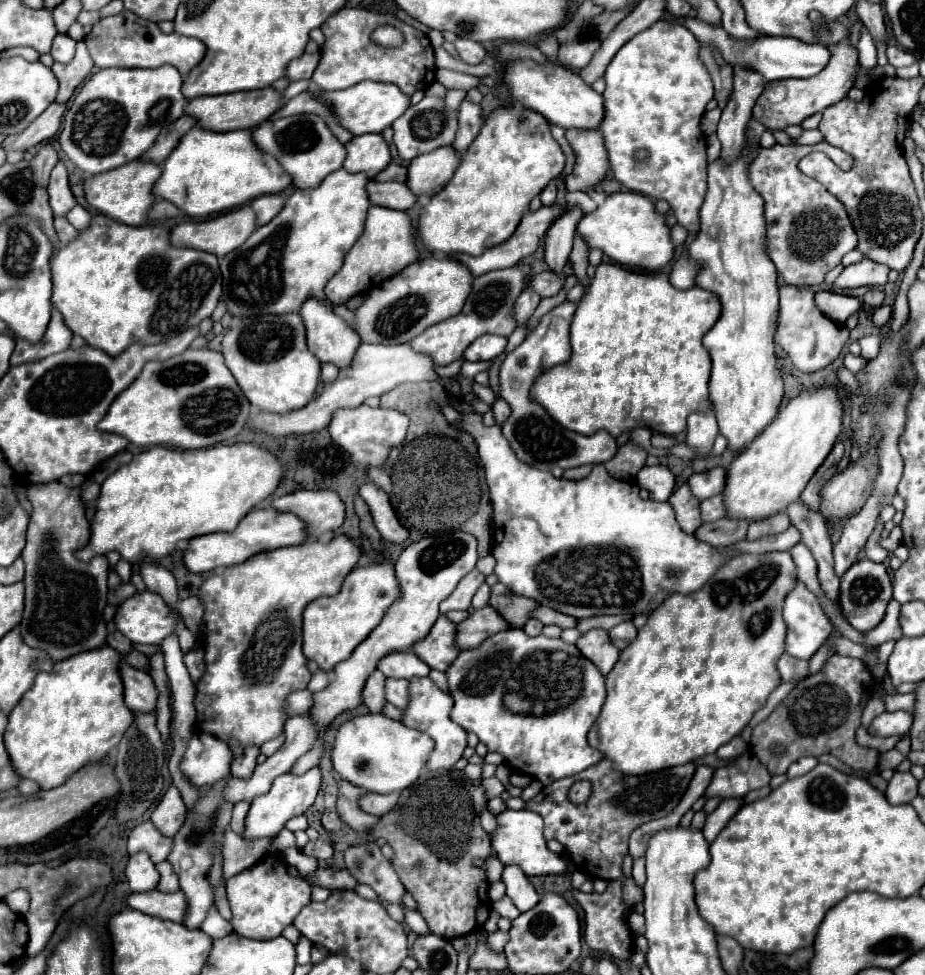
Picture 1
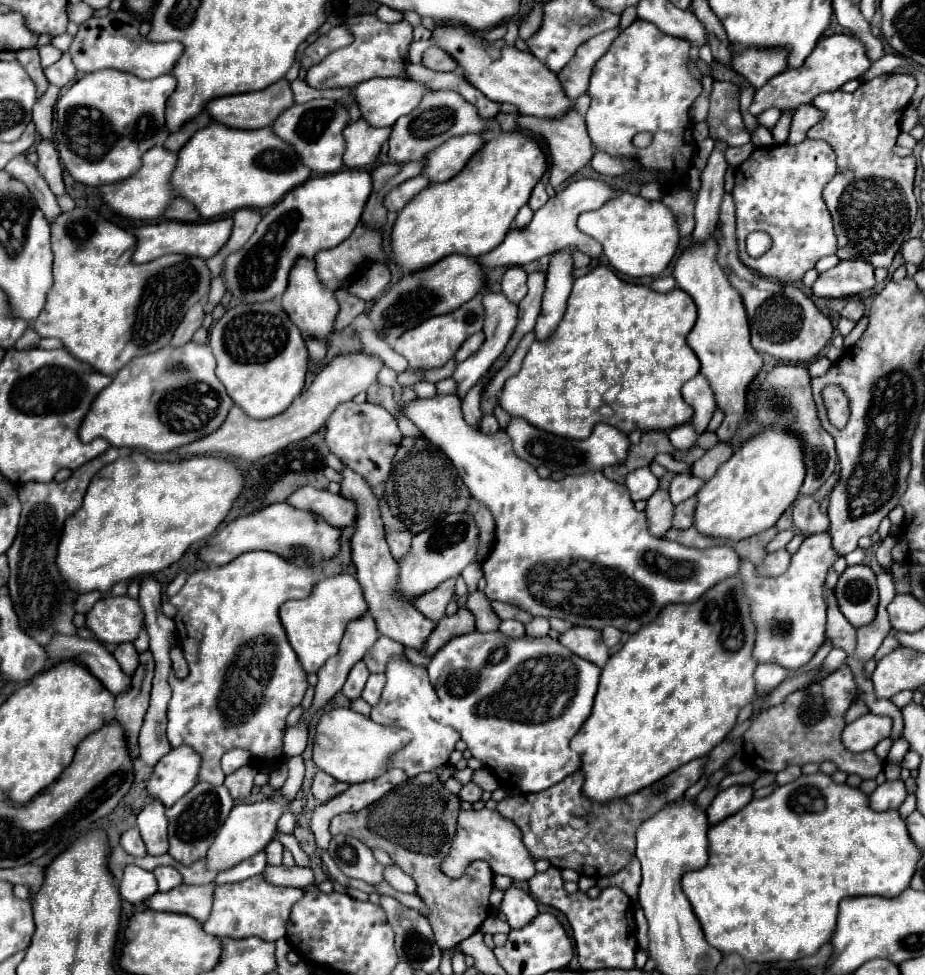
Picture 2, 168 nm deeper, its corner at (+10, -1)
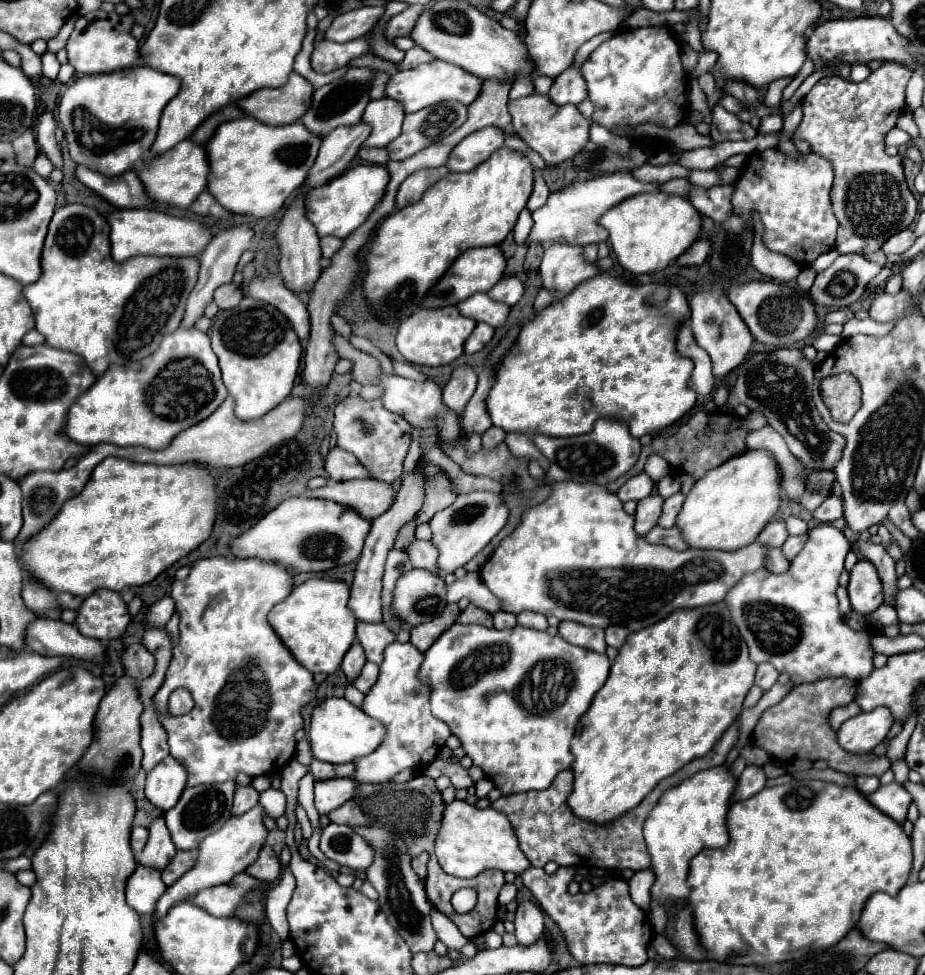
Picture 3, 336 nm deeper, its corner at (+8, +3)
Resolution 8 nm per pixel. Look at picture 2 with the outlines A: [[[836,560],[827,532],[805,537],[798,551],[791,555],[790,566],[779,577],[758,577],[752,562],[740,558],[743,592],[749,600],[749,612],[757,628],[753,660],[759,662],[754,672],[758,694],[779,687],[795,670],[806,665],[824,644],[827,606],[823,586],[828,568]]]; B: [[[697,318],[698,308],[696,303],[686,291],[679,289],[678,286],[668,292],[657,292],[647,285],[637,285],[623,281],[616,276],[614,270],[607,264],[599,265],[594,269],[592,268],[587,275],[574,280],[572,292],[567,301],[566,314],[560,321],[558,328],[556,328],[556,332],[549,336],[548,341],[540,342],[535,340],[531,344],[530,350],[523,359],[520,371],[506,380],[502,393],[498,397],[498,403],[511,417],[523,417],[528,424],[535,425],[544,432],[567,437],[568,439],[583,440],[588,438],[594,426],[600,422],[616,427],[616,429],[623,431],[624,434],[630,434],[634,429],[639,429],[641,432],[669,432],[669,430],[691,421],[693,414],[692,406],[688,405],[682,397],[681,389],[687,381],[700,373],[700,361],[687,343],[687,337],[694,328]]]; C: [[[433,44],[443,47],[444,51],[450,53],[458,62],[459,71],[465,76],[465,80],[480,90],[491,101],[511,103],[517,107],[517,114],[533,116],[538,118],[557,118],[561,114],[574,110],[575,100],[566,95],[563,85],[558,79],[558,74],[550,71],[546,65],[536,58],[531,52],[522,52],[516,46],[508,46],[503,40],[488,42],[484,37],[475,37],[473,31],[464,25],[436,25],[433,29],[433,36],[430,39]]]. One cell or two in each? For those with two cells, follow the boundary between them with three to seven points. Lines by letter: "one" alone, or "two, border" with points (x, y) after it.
A: two, border (759, 664), (772, 661), (781, 664), (791, 673)
B: one
C: one

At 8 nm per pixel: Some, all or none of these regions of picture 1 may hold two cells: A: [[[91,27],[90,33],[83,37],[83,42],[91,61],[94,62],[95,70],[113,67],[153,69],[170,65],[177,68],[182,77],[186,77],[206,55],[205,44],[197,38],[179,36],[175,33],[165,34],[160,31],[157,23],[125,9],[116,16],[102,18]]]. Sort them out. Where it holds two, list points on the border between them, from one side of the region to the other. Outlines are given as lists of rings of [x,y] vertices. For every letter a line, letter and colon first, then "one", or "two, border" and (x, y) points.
A: one

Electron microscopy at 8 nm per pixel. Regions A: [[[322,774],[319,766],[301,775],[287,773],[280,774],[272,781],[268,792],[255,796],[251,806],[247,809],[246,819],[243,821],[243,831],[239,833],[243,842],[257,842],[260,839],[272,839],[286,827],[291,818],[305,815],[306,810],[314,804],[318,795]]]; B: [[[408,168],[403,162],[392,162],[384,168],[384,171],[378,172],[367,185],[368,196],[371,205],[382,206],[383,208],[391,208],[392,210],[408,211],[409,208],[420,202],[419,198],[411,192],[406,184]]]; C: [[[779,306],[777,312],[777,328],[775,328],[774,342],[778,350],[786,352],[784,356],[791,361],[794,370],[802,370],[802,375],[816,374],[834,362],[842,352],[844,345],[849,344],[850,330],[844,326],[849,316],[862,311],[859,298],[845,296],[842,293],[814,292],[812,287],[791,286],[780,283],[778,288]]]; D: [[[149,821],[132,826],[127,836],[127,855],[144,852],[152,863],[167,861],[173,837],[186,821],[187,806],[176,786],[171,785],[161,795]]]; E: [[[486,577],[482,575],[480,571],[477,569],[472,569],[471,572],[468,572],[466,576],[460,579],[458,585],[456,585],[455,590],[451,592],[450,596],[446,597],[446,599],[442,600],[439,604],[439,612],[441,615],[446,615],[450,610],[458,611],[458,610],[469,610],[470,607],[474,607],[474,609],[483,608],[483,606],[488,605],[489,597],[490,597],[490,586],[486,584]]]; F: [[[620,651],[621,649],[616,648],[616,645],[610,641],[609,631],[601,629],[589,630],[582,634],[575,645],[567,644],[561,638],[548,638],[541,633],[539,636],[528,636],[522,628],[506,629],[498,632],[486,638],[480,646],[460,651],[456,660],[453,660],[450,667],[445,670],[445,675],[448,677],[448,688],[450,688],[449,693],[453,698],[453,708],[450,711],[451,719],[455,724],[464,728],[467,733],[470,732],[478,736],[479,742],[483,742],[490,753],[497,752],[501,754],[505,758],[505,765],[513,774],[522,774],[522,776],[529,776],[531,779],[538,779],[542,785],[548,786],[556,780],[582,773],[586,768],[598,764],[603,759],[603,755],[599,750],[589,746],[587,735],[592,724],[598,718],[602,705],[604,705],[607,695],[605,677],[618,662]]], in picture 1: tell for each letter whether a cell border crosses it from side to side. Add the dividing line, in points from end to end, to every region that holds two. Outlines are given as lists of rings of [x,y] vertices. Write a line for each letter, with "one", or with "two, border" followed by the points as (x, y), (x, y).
A: one
B: two, border (372, 180), (375, 182), (387, 180), (404, 181)
C: two, border (815, 293), (815, 305), (831, 319), (844, 324)
D: two, border (150, 820), (163, 835), (172, 838)
E: two, border (485, 581), (471, 597), (471, 606)
F: two, border (575, 644), (577, 649), (604, 677)

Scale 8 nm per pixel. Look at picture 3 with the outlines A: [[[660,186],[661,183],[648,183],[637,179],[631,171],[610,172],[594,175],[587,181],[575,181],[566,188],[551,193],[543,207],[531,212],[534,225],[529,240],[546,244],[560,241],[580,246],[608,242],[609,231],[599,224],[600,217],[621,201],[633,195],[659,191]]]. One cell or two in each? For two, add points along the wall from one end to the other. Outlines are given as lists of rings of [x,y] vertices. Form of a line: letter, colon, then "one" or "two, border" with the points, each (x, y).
A: one

